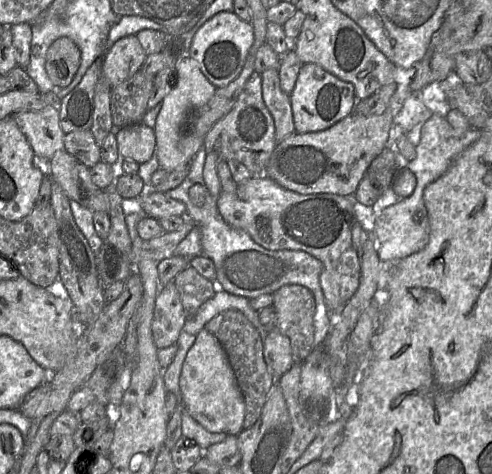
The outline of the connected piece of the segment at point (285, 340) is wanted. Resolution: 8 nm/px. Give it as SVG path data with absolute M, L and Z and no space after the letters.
M268 328L264 336L263 356L275 379L289 371L294 364L290 339L275 328Z

